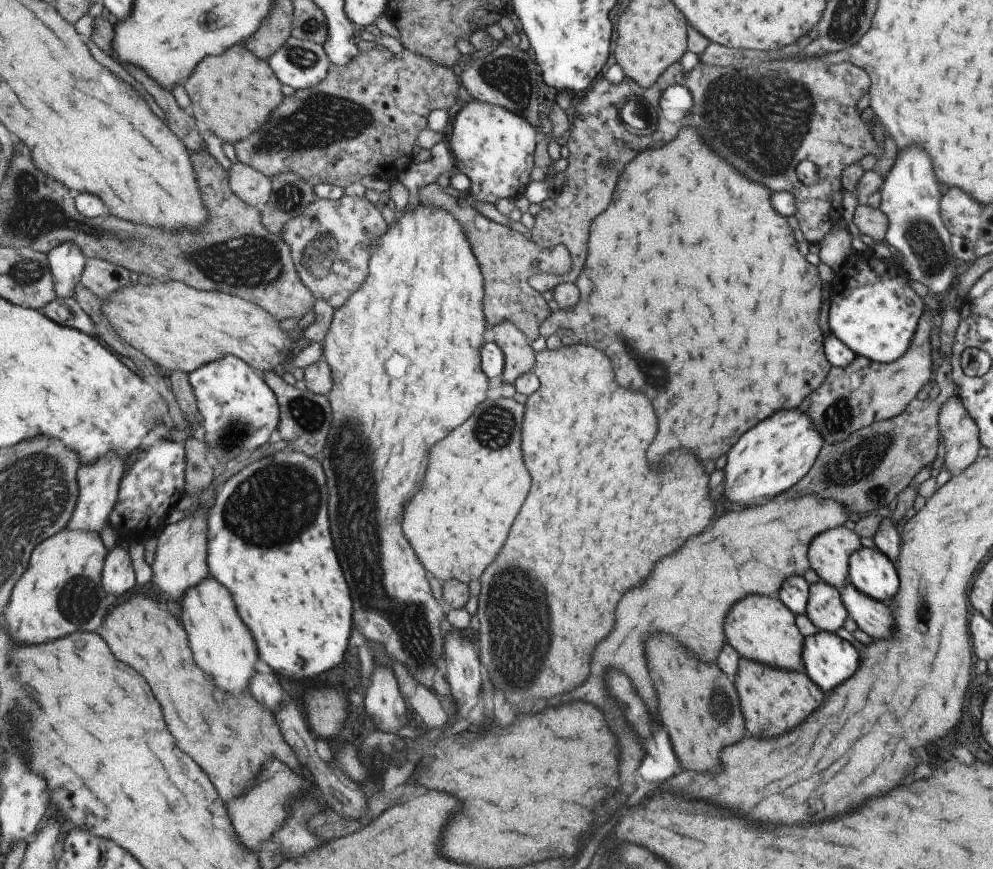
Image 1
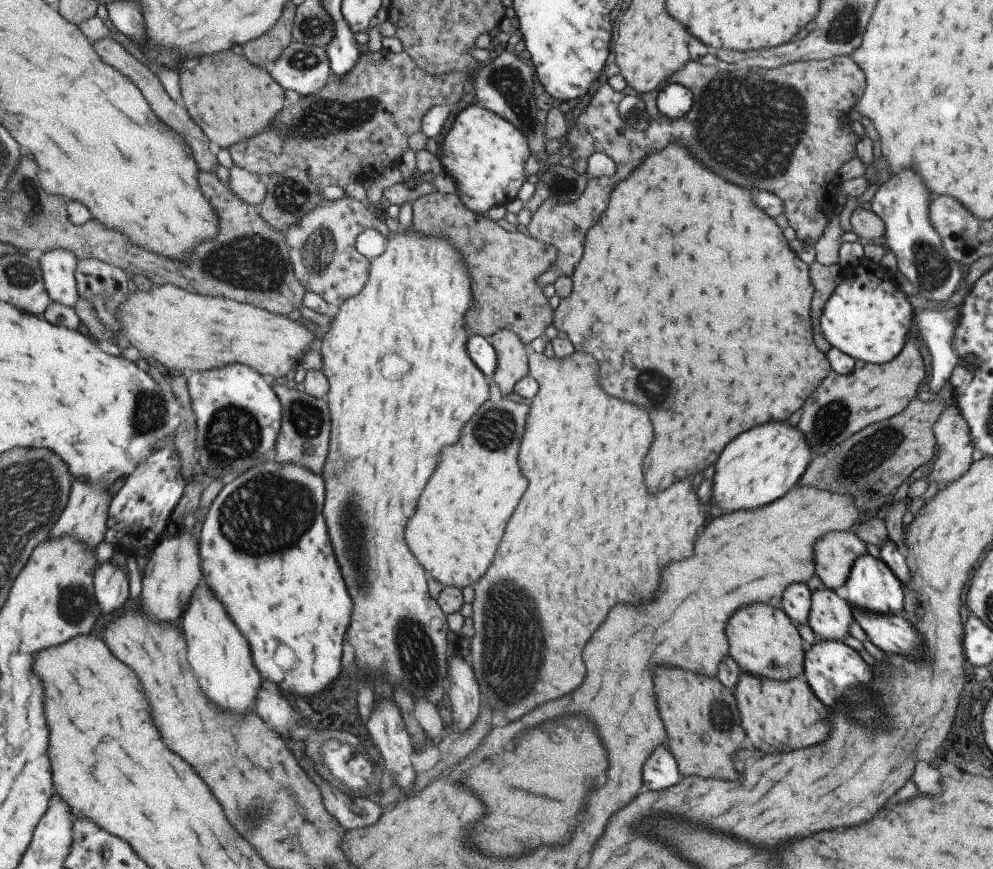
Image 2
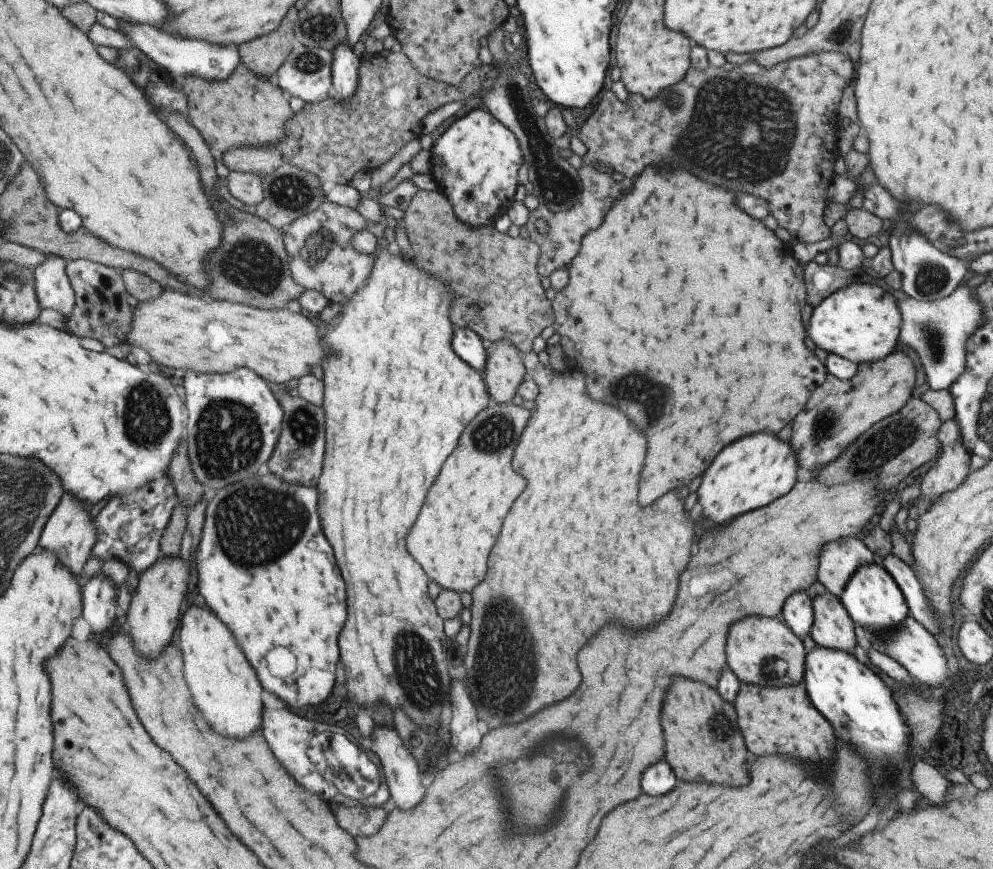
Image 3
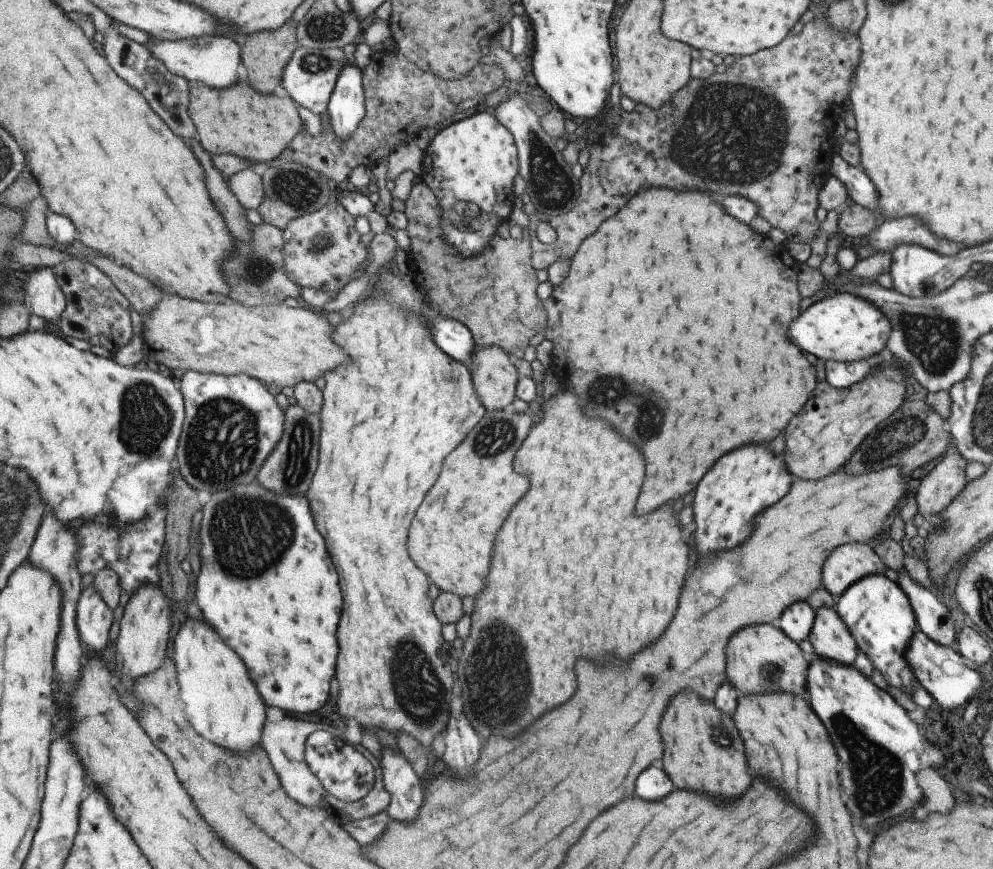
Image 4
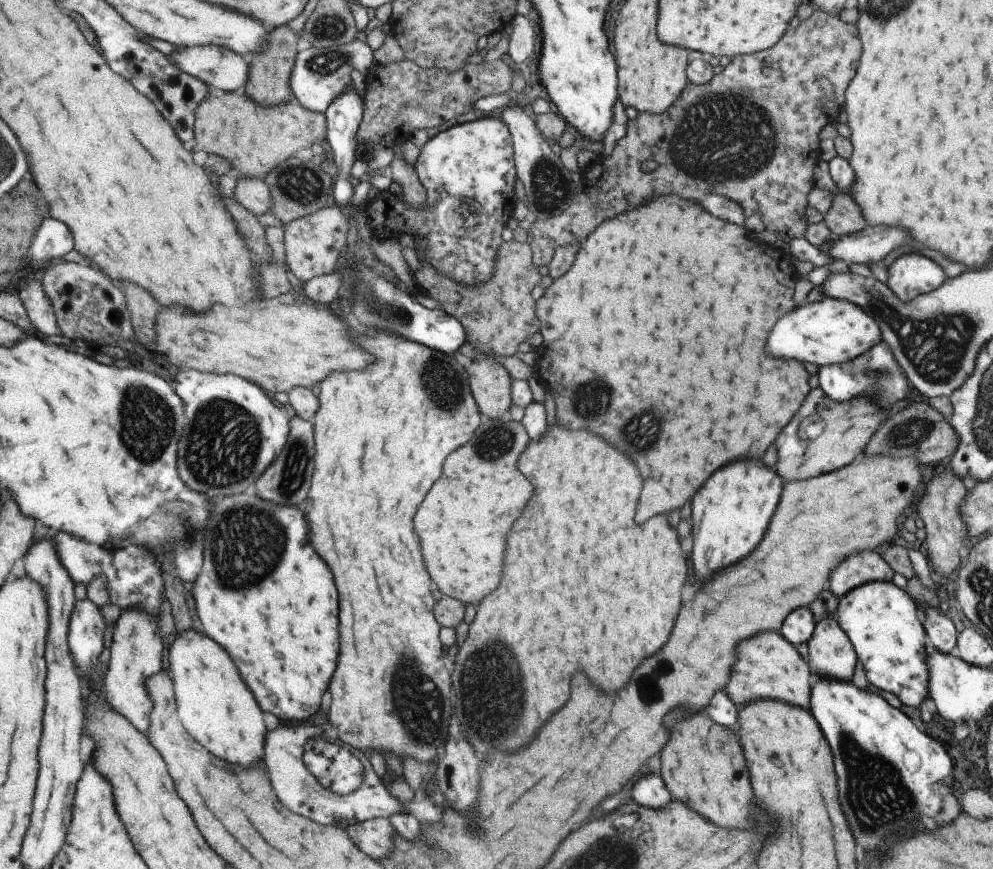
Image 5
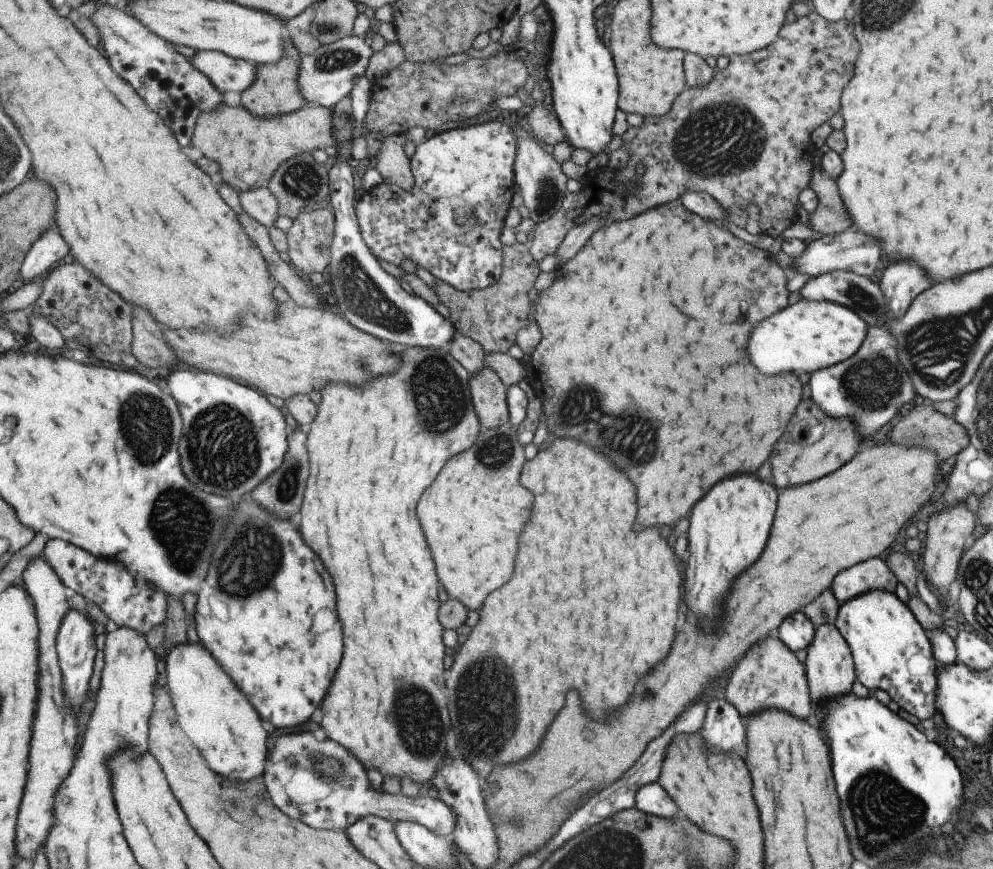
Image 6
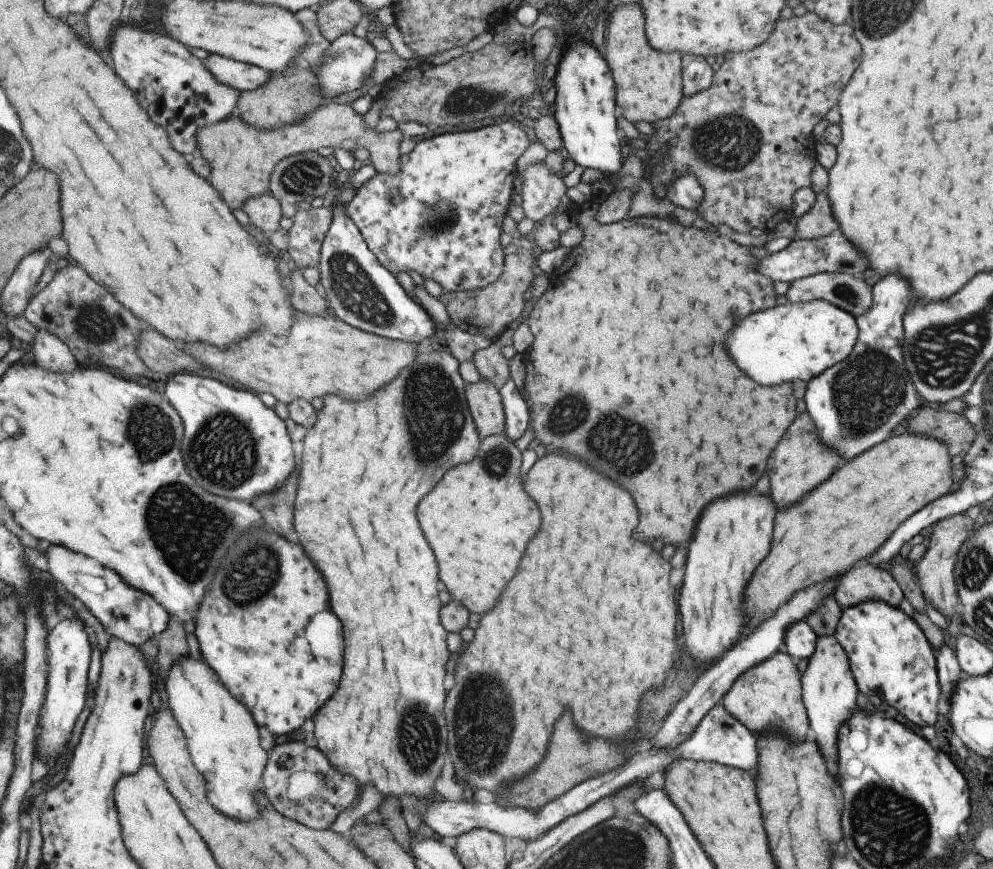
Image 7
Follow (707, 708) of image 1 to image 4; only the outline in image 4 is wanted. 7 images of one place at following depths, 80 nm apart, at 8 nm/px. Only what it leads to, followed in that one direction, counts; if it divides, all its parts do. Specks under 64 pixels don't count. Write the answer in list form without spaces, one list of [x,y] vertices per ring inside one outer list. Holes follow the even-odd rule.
[[[691,690],[677,692],[661,716],[659,736],[663,740],[663,770],[675,788],[691,788],[727,798],[735,798],[749,788],[751,778],[747,774],[743,742],[731,718],[721,714],[713,702],[699,700]]]

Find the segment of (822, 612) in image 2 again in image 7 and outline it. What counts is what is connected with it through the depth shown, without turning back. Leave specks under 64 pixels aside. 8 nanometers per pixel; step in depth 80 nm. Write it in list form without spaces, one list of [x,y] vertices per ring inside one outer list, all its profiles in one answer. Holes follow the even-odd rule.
[[[833,634],[816,638],[815,648],[807,659],[806,669],[800,679],[803,706],[807,710],[813,740],[823,752],[823,756],[831,756],[835,760],[835,732],[839,724],[847,720],[847,716],[851,716],[851,710],[855,708],[857,687],[849,670],[845,651]]]

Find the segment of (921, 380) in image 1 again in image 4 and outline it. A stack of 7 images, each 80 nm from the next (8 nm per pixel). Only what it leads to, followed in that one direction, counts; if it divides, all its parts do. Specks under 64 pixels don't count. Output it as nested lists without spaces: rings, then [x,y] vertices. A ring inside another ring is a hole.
[[[885,358],[878,371],[871,371],[851,387],[839,390],[830,387],[825,379],[815,385],[807,402],[785,428],[785,446],[780,456],[793,478],[818,479],[837,470],[874,426],[897,410],[908,396],[908,386],[903,383],[905,372],[901,368],[899,362],[894,360],[891,364]]]

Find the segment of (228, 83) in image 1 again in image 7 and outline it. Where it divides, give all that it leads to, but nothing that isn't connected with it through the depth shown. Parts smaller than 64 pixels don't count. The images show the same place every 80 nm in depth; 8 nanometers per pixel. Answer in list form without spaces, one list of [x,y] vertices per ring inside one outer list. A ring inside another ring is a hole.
[[[333,102],[319,105],[294,123],[264,129],[246,123],[237,113],[229,115],[215,124],[205,125],[197,132],[199,148],[213,166],[213,184],[227,196],[231,208],[240,208],[245,199],[269,192],[270,175],[283,159],[316,151],[317,148],[341,148],[352,153],[354,148],[366,148],[371,154],[372,166],[377,173],[395,176],[398,173],[399,144],[403,139],[396,128],[388,133],[375,134],[368,129],[362,116],[354,112],[351,104]]]

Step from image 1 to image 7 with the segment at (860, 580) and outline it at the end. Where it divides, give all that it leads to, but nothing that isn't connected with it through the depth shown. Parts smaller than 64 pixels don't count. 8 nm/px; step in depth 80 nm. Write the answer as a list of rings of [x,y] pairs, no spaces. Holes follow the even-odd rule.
[[[864,600],[841,610],[833,636],[848,658],[857,691],[879,692],[901,716],[917,726],[929,726],[937,716],[939,683],[935,650],[913,619],[882,600]]]

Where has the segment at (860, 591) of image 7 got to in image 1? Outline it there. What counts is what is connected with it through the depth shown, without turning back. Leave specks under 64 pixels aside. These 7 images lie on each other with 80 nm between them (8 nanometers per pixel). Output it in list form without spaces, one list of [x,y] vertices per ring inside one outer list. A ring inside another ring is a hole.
[[[843,524],[827,530],[821,531],[815,538],[811,539],[809,550],[807,550],[807,560],[811,570],[821,581],[830,584],[832,587],[841,588],[847,583],[848,560],[859,547],[858,534],[853,531],[850,524]]]

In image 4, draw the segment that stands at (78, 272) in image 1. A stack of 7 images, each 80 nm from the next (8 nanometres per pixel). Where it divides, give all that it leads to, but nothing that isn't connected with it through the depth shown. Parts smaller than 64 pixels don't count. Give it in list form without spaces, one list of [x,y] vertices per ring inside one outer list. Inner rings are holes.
[[[53,266],[33,270],[27,280],[26,291],[33,314],[43,317],[51,330],[60,331],[61,320],[69,310],[69,297]]]

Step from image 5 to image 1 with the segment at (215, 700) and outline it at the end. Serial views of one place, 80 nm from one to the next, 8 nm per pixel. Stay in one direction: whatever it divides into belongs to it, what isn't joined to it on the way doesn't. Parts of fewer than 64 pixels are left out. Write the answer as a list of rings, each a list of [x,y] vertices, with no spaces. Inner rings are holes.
[[[207,578],[203,580],[203,584],[187,590],[181,604],[181,620],[191,636],[191,648],[195,648],[195,658],[199,660],[199,666],[211,672],[221,688],[239,694],[253,674],[257,652],[249,630],[239,620],[233,594],[219,580]]]

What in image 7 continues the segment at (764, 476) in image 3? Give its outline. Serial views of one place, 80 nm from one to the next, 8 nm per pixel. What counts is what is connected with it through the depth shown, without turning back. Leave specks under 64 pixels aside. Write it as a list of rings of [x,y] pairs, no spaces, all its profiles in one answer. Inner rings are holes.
[[[749,490],[711,500],[695,522],[691,542],[687,546],[679,604],[689,656],[701,666],[717,660],[741,632],[743,616],[739,600],[747,578],[769,550],[773,516],[775,504],[769,494],[757,496]]]

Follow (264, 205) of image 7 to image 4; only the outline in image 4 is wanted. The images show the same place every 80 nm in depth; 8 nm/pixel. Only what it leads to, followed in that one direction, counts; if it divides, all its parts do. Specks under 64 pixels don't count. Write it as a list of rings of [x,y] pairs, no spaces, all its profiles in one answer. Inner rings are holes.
[[[249,167],[231,176],[229,186],[239,199],[239,204],[245,209],[257,210],[263,201],[262,178]]]

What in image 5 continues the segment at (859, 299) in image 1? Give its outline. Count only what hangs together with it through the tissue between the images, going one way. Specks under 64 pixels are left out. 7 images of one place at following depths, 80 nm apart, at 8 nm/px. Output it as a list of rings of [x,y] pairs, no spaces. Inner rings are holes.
[[[826,297],[785,314],[769,332],[765,350],[771,356],[783,360],[795,358],[799,362],[811,362],[818,368],[823,365],[844,363],[870,349],[880,341],[882,334],[878,322],[859,305],[845,299]]]

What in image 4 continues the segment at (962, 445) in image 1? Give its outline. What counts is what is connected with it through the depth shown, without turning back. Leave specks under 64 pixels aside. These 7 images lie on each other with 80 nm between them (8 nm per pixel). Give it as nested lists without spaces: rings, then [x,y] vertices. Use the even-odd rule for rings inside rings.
[[[949,436],[949,444],[941,460],[915,487],[915,506],[930,526],[936,527],[942,523],[938,518],[938,512],[963,490],[966,483],[965,465],[964,458]]]

